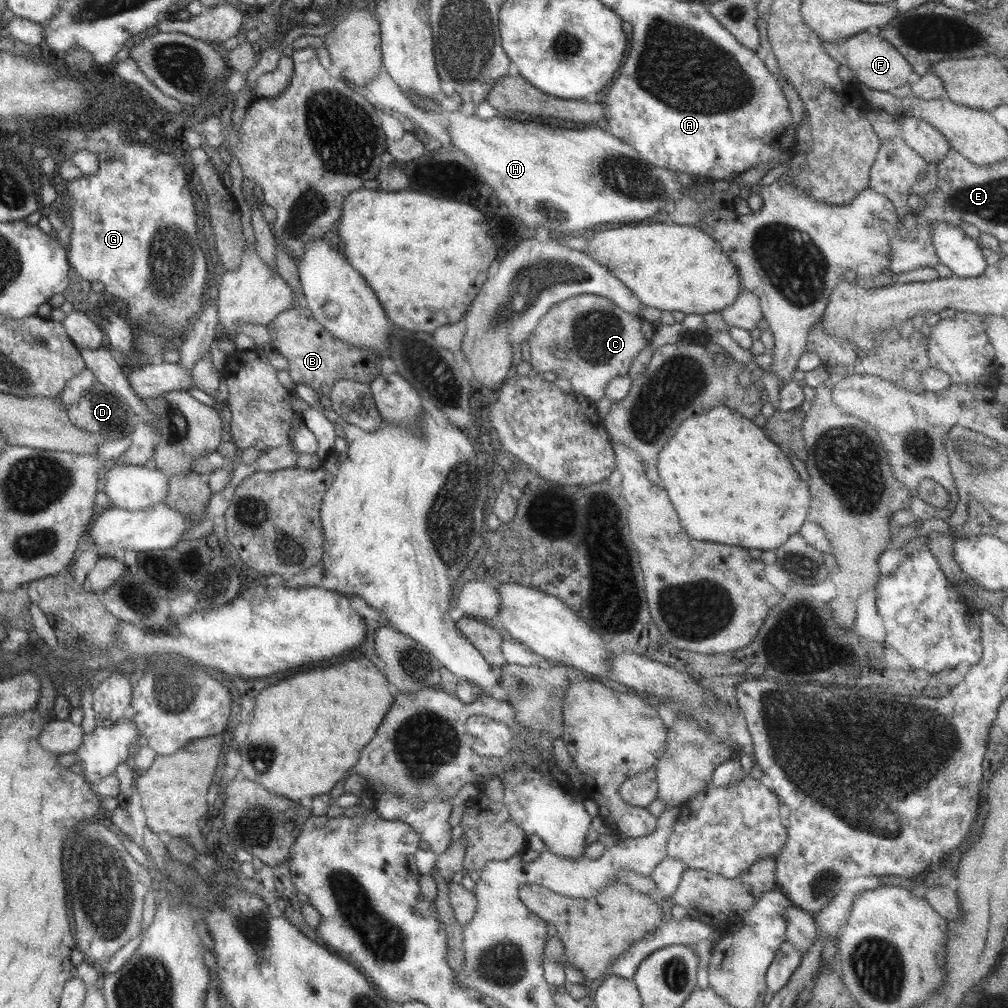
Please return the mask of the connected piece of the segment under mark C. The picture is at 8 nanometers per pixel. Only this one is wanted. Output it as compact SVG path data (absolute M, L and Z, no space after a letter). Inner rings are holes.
M577 294L553 304L541 316L535 330L529 338L531 368L534 373L553 372L557 378L564 378L571 384L571 390L593 404L605 397L607 382L616 376L626 374L632 360L639 351L650 343L655 334L655 323L642 319L640 314L623 312L610 300L594 294Z

